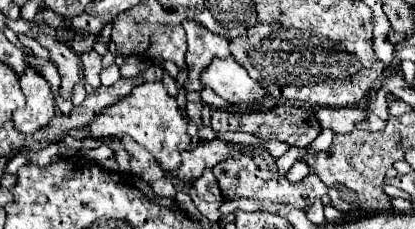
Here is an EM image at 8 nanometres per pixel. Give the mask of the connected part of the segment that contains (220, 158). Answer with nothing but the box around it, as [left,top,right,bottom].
[170,140,234,182]

